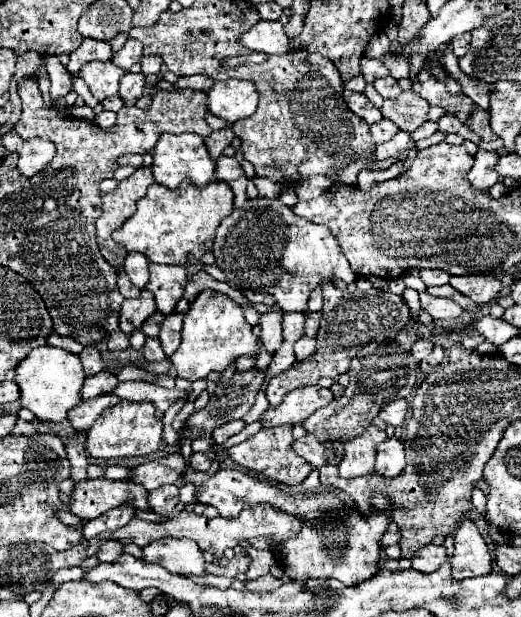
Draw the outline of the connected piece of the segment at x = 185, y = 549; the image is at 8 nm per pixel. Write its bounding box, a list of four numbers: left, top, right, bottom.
[144,539,204,577]

